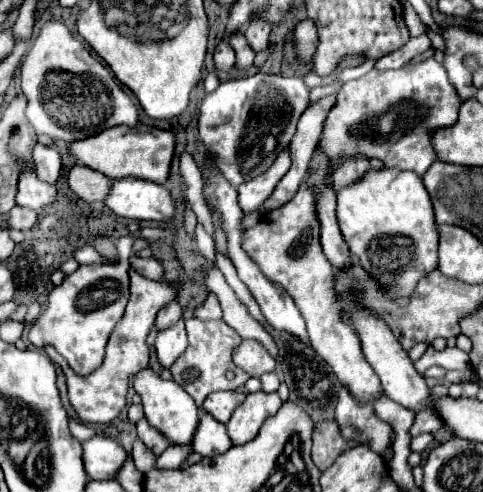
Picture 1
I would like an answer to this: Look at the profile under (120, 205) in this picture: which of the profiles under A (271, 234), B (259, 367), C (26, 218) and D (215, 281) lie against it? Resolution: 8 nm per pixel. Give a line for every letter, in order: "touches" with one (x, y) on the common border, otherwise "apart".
A: apart
B: apart
C: apart
D: apart

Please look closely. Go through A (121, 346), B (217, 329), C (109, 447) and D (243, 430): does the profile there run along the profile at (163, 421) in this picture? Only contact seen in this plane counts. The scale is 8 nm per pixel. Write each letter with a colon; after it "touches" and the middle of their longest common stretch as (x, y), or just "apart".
A: touches (138, 371)
B: touches (187, 393)
C: apart
D: apart

